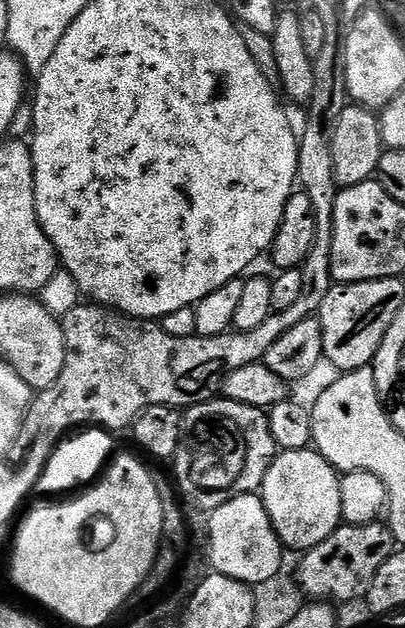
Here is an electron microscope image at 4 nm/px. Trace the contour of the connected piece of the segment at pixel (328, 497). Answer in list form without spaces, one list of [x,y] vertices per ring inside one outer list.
[[[313,448],[279,452],[262,480],[260,496],[272,527],[287,550],[305,551],[324,543],[343,524],[339,470]]]

